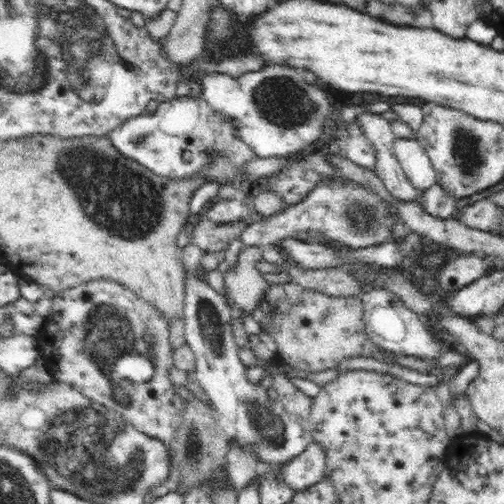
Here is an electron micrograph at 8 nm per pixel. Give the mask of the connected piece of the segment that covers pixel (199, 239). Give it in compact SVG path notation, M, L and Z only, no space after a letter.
M258 212L246 215L240 221L232 222L232 224L220 224L208 218L200 218L192 230L190 244L208 253L224 252L232 239L240 237L246 227L263 218L263 215Z

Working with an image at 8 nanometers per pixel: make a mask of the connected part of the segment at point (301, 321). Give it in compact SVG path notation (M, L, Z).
M307 290L301 298L301 302L298 302L286 314L274 312L270 326L263 330L274 337L274 341L278 345L278 362L280 364L286 364L295 371L305 371L306 373L336 369L345 359L351 357L375 358L389 364L396 364L392 359L392 353L380 349L367 338L360 297L331 297L318 291Z

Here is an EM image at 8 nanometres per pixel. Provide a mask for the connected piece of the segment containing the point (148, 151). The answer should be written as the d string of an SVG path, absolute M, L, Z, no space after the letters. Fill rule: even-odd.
M174 96L161 102L152 114L142 113L128 118L110 132L112 145L128 158L145 166L159 177L192 178L200 176L208 182L226 184L246 180L242 164L256 158L252 147L236 136L234 121L218 115L203 96Z

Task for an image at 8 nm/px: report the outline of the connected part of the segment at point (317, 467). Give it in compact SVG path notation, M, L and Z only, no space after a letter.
M312 441L281 469L281 480L290 490L303 491L326 478L326 451Z

